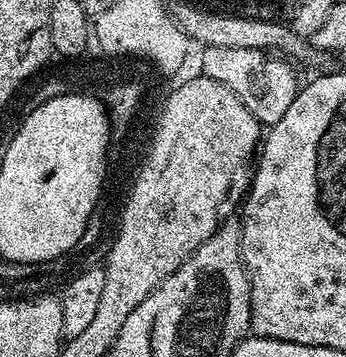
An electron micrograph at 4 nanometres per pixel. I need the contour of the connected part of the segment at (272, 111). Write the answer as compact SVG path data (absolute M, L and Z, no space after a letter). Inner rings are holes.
M226 46L217 48L205 47L200 56L203 75L222 82L244 104L250 114L260 121L261 125L271 126L290 110L290 102L294 102L298 91L296 72L287 59L276 54L269 54L262 49L230 49Z

